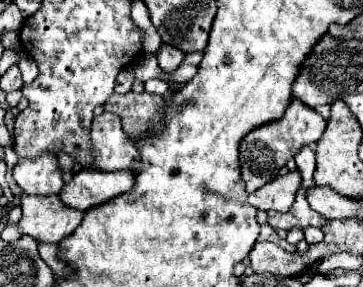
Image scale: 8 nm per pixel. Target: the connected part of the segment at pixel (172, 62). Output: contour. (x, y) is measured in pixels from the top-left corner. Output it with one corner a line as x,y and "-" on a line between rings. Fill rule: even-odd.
162,44
160,50
156,52
156,58
158,58
158,64
164,72
174,72
180,66
184,54
178,48
170,46
170,44

